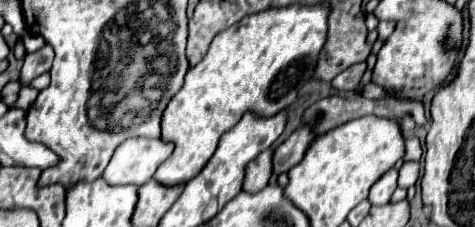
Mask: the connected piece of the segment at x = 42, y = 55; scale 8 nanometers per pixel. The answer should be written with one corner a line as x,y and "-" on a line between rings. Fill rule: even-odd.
45,45
43,49
39,49
35,53
27,53
23,69
21,69
21,77
19,77
21,87
31,85
31,81
37,75
43,75
45,71
49,71
51,63
53,63
53,49
49,45

